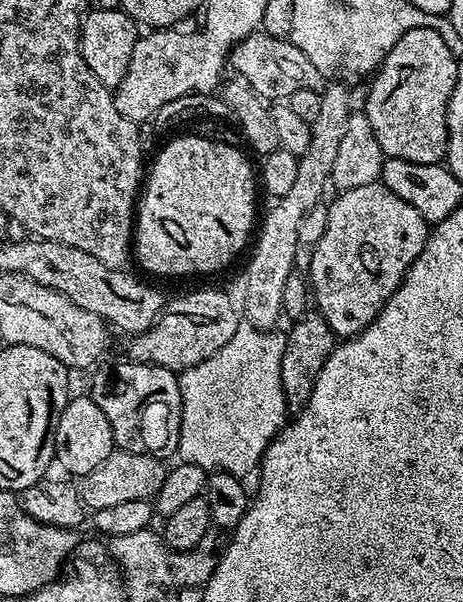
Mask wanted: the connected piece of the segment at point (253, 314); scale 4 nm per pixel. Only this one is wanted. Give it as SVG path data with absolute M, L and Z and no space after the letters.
M331 82L326 85L324 92L321 93L320 108L318 117L315 118L315 122L311 125L311 140L309 140L309 146L298 159L298 168L296 180L292 185L290 191L283 198L278 199L273 205L275 205L260 221L259 231L255 236L255 243L252 245L253 257L249 260L249 269L245 272L245 308L243 304L243 316L248 323L254 324L257 328L263 328L266 330L274 329L277 324L278 318L282 317L283 310L283 290L286 289L287 278L295 271L295 249L296 239L299 238L299 227L303 218L306 217L311 209L319 203L322 203L324 199L323 194L325 188L328 189L331 177L333 175L334 164L336 159L336 151L339 150L340 140L342 140L344 131L347 130L347 119L353 113L353 109L350 106L350 89L344 83Z

